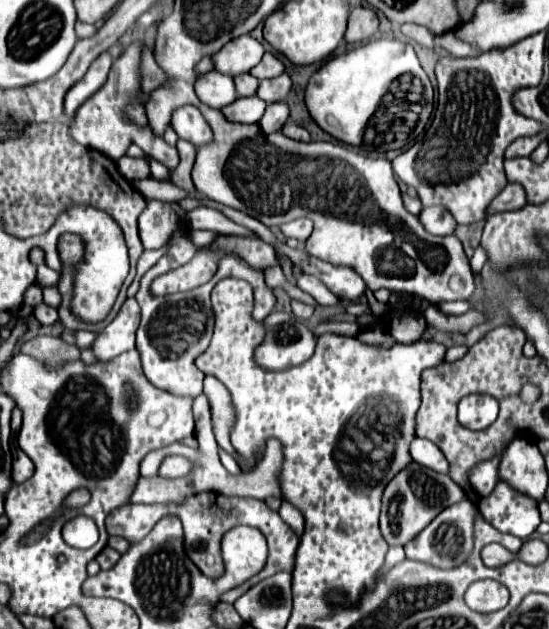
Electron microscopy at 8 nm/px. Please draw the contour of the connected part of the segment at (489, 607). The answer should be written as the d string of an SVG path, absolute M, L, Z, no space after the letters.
M489 579L475 581L465 591L467 607L477 611L477 613L499 611L507 605L507 601L509 601L509 591L505 587L501 587L499 583L489 581Z

